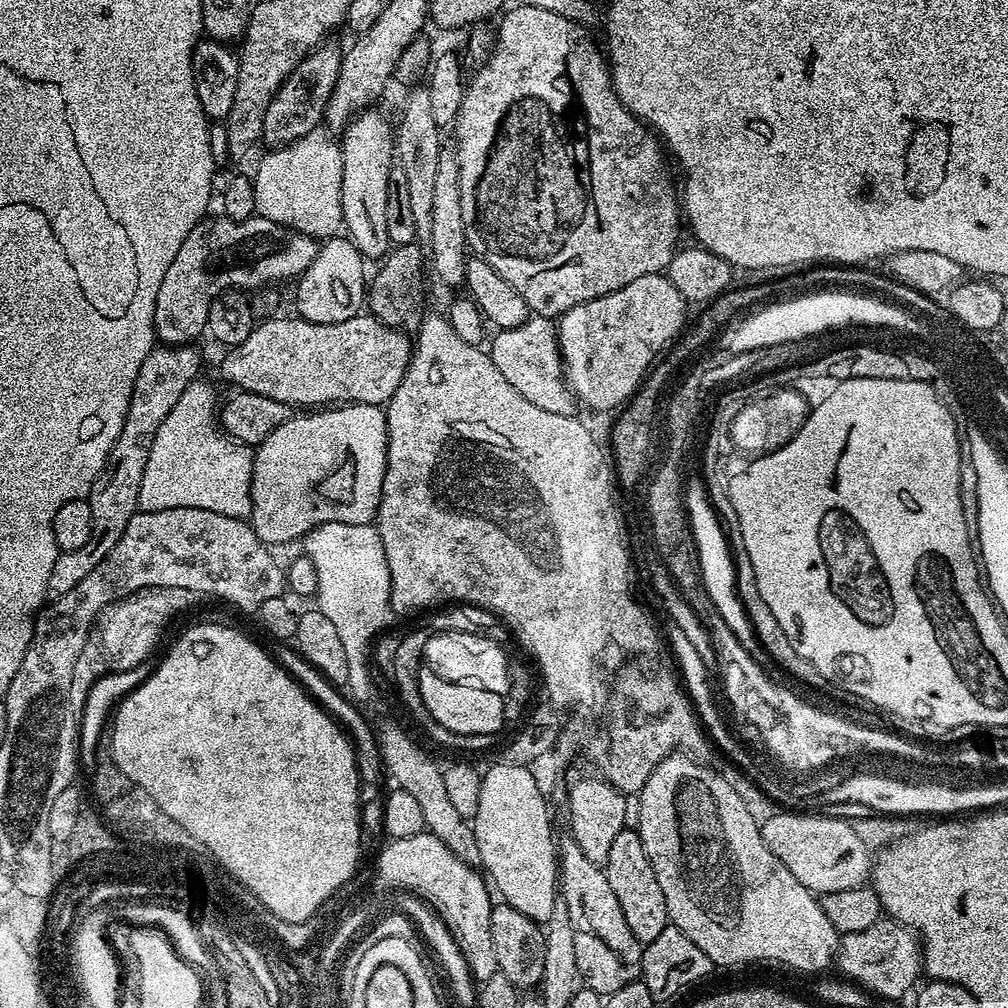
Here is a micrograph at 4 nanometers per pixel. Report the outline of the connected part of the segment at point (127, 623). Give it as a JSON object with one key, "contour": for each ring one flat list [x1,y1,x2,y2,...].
{"contour":[[182,587,151,589,147,592,136,592,126,599,115,600,104,612,98,626,94,627,80,660,74,662,70,690,64,703,64,707,73,715,74,729,80,729,87,694,97,679,110,673,128,671,153,655,160,634,166,626,166,618,162,611,174,616,203,603,203,600,200,591]]}

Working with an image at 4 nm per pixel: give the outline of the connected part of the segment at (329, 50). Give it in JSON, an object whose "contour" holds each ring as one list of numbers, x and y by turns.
{"contour":[[325,42,309,52,306,59,298,62,296,69,280,83,280,88,274,98,268,103,266,118,264,119,263,143,272,148,283,148,285,144,292,144,306,134,317,131,324,118,324,107,332,90,334,82,338,80,340,69,341,45]]}

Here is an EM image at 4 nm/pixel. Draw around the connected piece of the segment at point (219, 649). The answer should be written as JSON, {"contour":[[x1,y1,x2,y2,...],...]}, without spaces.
{"contour":[[196,624,193,628,188,628,176,641,172,644,172,649,164,656,164,661,161,664,157,663,152,669,152,673,146,678,136,689,129,693,125,698,120,700,118,707,115,709,114,715,110,720,110,730,112,728,112,742,110,749,112,752,112,761,118,766,118,770,122,770,122,774,128,776,136,776,139,784,144,784,144,789,152,792,152,797,160,800,160,805,168,808,171,816,176,816,179,824,184,824,184,829,192,831,194,838,198,838,202,842,202,846,210,846,210,854,215,854,218,858,220,867,228,872,242,887,246,887,254,895,259,898,264,907,277,916,278,919,284,919,288,923,302,923,304,920,312,920,325,907,327,901,333,899,337,895,335,893,351,878,356,872,356,863,360,860,360,834,361,827,361,809,362,801,360,802,360,786,362,787,362,779,360,771,356,765,356,751,353,748,352,741,342,731,340,724,333,720,322,709,315,700,273,659,267,651,259,648,254,641,248,636,243,636,236,628,227,628,224,624]]}

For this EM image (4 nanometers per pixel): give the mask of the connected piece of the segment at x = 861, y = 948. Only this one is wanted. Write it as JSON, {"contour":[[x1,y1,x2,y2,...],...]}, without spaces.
{"contour":[[881,918,866,930,843,933,836,946,834,964,847,979,868,989,873,997,896,1000,908,991,911,993,917,987,916,979,921,979,922,944,911,928,897,920]]}

